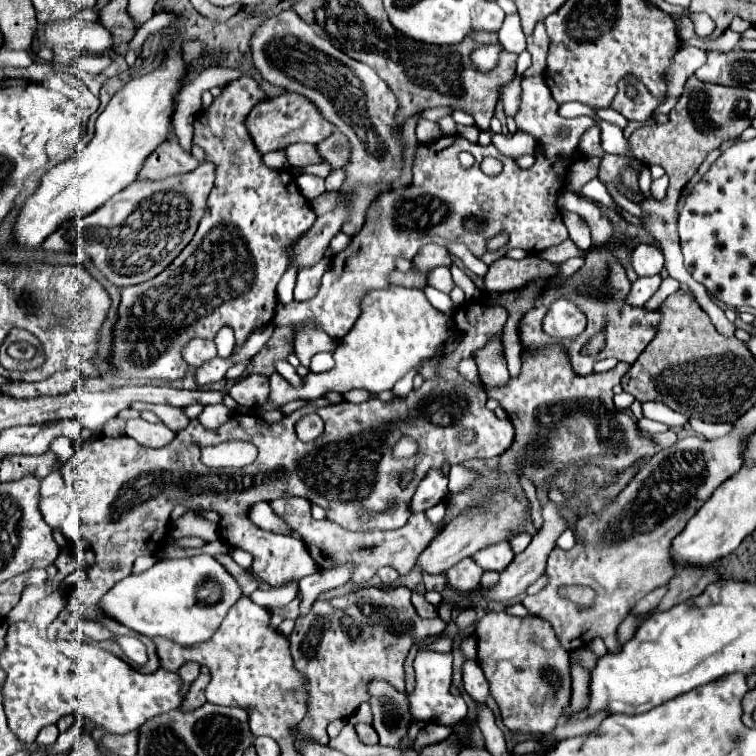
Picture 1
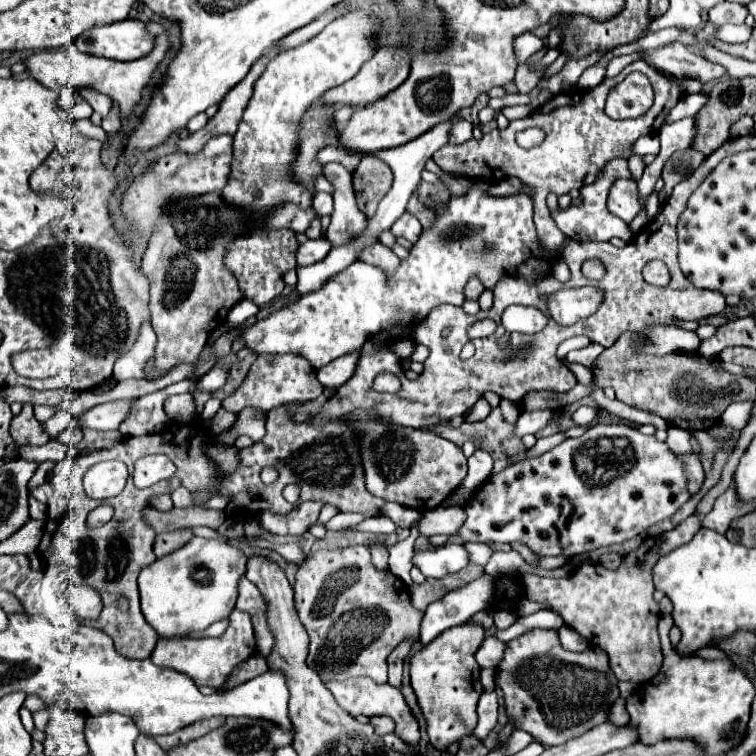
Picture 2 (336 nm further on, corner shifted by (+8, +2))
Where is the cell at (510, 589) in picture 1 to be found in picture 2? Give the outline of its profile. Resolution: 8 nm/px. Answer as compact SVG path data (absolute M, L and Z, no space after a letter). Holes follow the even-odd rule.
M463 623L447 629L411 657L411 687L427 721L431 745L439 751L445 751L457 739L471 735L477 725L477 701L483 693L483 685L479 681L481 667L475 661L475 653L483 639L485 631L481 625Z

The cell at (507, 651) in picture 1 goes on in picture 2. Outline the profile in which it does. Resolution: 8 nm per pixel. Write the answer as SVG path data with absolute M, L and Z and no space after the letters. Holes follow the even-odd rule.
M533 629L507 643L505 657L501 665L497 667L497 685L505 693L505 705L507 705L509 719L517 721L515 725L519 729L529 731L535 737L535 741L539 741L545 747L567 743L569 739L583 735L591 727L605 723L613 701L619 697L617 677L613 675L609 667L609 657L605 655L605 651L601 651L599 647L589 647L581 653L565 651L559 643L557 631L549 631L549 629ZM593 657L597 665L589 669Z

